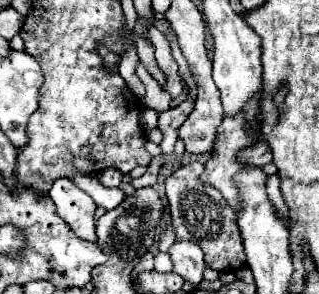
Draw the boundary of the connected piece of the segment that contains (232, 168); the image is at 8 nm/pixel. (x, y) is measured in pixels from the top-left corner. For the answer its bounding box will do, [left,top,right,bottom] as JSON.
[201,116,251,210]

